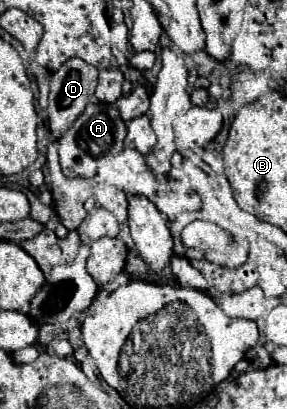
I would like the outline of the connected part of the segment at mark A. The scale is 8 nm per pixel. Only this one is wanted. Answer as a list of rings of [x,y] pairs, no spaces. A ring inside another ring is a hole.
[[[94,101],[70,127],[70,131],[58,141],[58,157],[62,173],[66,177],[92,179],[98,173],[100,159],[108,153],[118,155],[124,149],[124,139],[126,139],[126,123],[120,119],[116,107]]]

